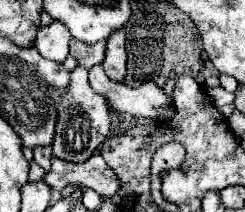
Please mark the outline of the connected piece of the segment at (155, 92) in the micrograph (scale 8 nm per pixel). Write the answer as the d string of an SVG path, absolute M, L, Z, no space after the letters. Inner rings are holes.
M94 66L88 70L88 80L94 92L102 94L108 100L108 106L112 112L128 112L136 118L152 118L156 122L168 120L174 116L172 100L154 82L144 82L136 88L130 88L126 84L116 84L108 80L102 66Z

